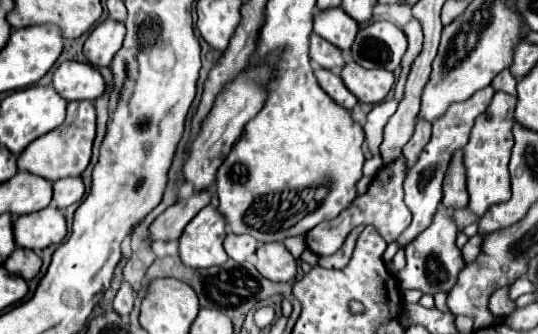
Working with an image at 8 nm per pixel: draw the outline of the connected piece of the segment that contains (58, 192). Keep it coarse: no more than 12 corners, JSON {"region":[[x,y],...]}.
{"region":[[81,177],[53,183],[53,205],[65,209],[85,193]]}

